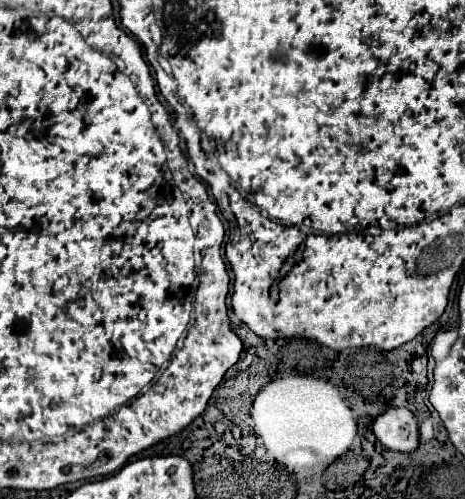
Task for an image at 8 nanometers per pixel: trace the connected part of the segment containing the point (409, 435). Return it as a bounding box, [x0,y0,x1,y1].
[372,407,418,451]

